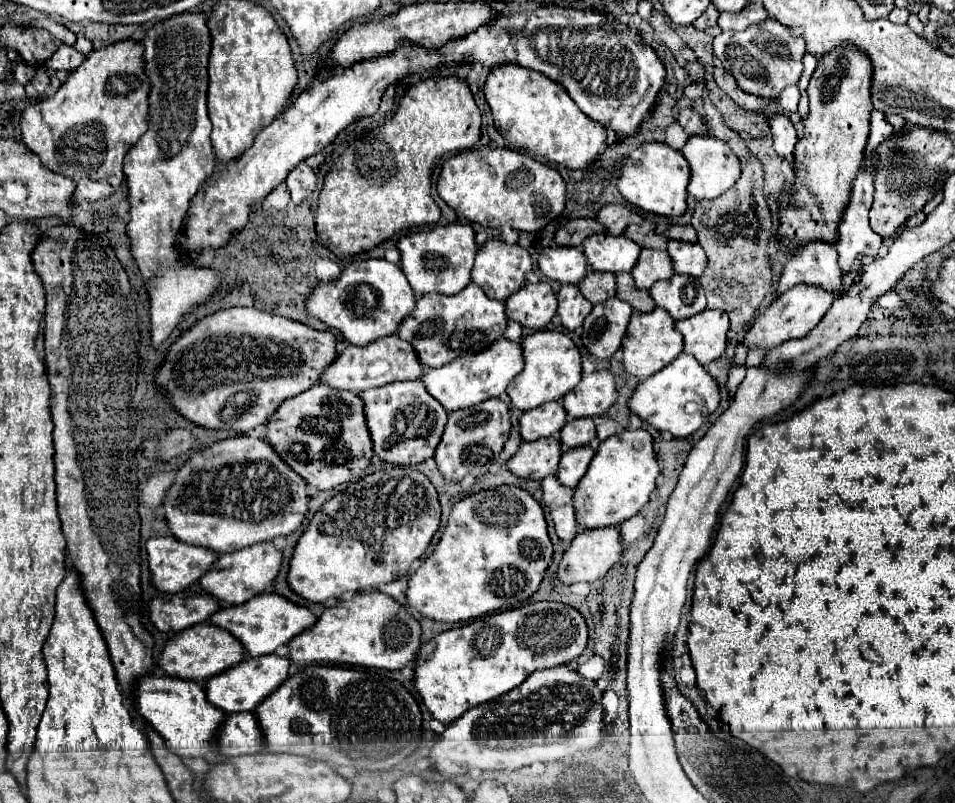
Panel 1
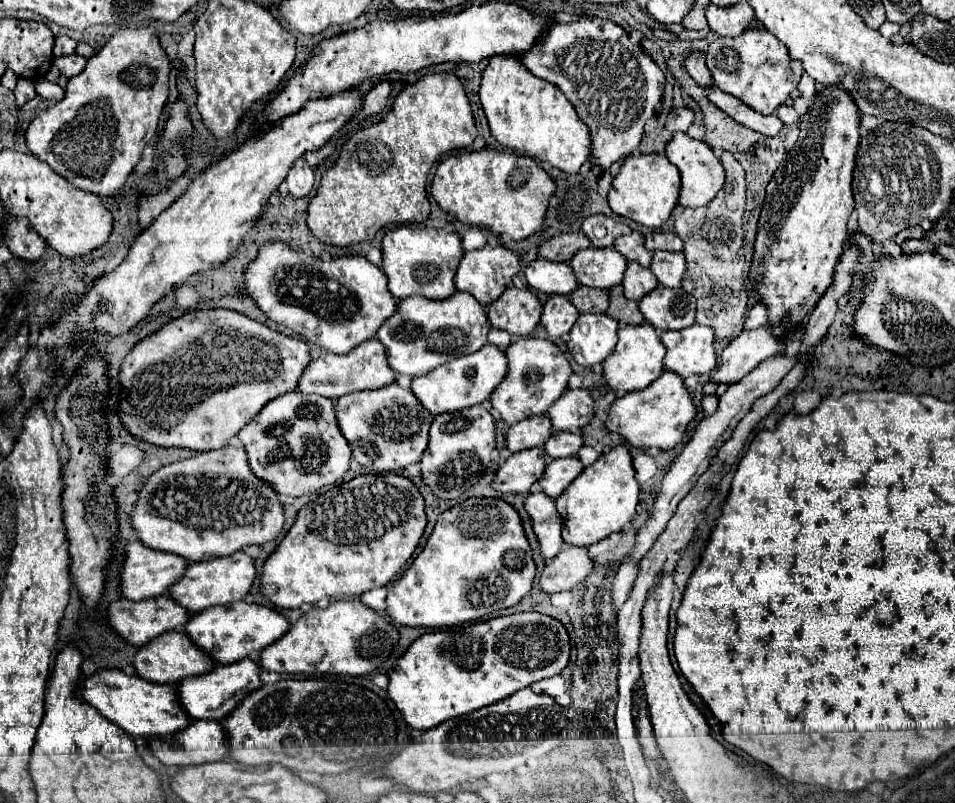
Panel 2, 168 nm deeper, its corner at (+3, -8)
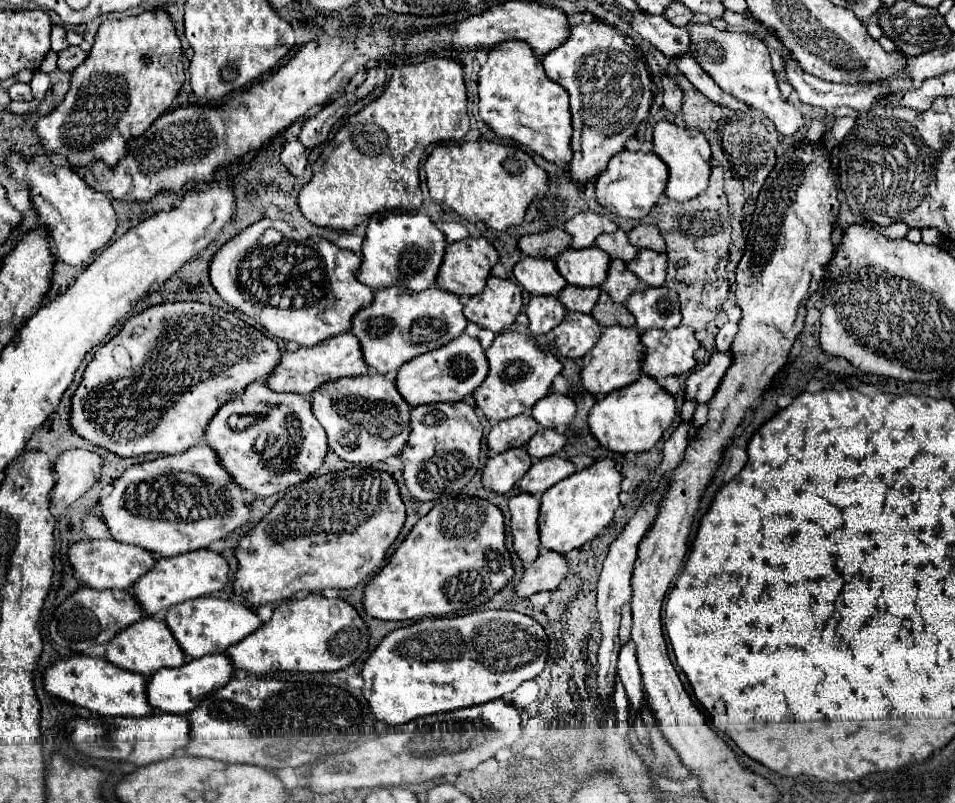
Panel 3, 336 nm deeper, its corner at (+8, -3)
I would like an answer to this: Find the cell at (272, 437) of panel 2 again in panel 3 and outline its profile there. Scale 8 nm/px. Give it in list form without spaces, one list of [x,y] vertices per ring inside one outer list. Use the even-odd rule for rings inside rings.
[[[264,383],[248,387],[244,397],[236,397],[208,425],[206,445],[212,445],[224,467],[236,477],[238,485],[258,497],[284,493],[302,481],[308,481],[324,465],[328,439],[324,427],[312,413],[312,399],[296,393],[276,393]]]

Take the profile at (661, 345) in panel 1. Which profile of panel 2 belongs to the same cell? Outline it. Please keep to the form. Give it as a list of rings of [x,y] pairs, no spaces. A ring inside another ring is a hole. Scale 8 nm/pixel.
[[[641,324],[641,326],[621,326],[619,328],[619,342],[615,350],[603,360],[603,376],[607,384],[619,394],[629,394],[635,390],[647,388],[653,380],[657,380],[663,372],[663,358],[665,358],[665,346],[659,340],[659,334],[653,326]]]

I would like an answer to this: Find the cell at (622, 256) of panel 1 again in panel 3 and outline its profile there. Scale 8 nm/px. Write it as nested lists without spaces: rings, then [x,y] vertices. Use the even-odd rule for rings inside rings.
[[[600,247],[588,249],[566,249],[558,259],[556,267],[560,275],[578,287],[600,287],[608,277],[610,255]]]

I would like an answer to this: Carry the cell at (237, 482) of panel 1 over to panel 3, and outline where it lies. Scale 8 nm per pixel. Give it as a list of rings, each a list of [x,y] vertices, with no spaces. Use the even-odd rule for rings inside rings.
[[[196,445],[188,453],[160,455],[152,461],[142,461],[126,469],[114,483],[112,493],[100,499],[100,511],[116,541],[144,547],[156,557],[174,557],[196,549],[206,549],[214,541],[224,539],[232,531],[248,525],[252,513],[250,501],[252,497],[222,467],[216,451],[208,445]]]

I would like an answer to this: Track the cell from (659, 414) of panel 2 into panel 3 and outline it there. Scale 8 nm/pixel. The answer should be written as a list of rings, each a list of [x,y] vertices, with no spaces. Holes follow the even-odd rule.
[[[642,375],[632,385],[612,391],[606,397],[598,399],[592,407],[588,425],[592,435],[608,449],[616,453],[640,453],[650,451],[666,433],[666,429],[674,423],[676,417],[676,399],[664,387],[658,385],[654,377]]]

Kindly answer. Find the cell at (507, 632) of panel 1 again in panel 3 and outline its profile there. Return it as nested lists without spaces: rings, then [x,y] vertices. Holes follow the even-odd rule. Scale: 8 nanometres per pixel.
[[[480,611],[464,617],[422,619],[392,631],[374,649],[362,667],[364,697],[376,719],[388,725],[404,725],[416,717],[446,713],[500,699],[520,683],[536,679],[546,667],[548,635],[544,627],[518,611]]]

